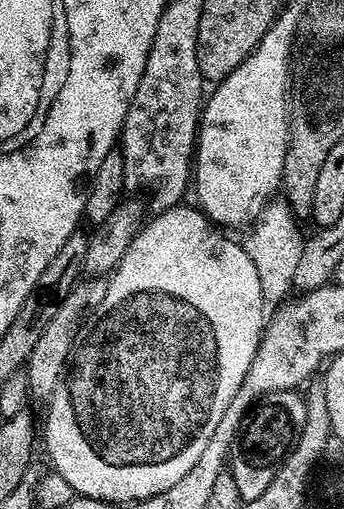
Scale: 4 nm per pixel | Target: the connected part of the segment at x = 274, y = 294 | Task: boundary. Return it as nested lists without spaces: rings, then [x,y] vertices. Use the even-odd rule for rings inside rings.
[[[273,199],[264,206],[251,226],[252,234],[246,239],[243,238],[244,250],[248,252],[250,259],[254,259],[254,267],[258,267],[258,283],[262,283],[265,302],[283,302],[293,292],[294,271],[298,268],[298,259],[302,256],[305,243],[305,238],[300,237],[300,229],[296,225],[299,225],[298,218],[292,214],[287,201]]]

